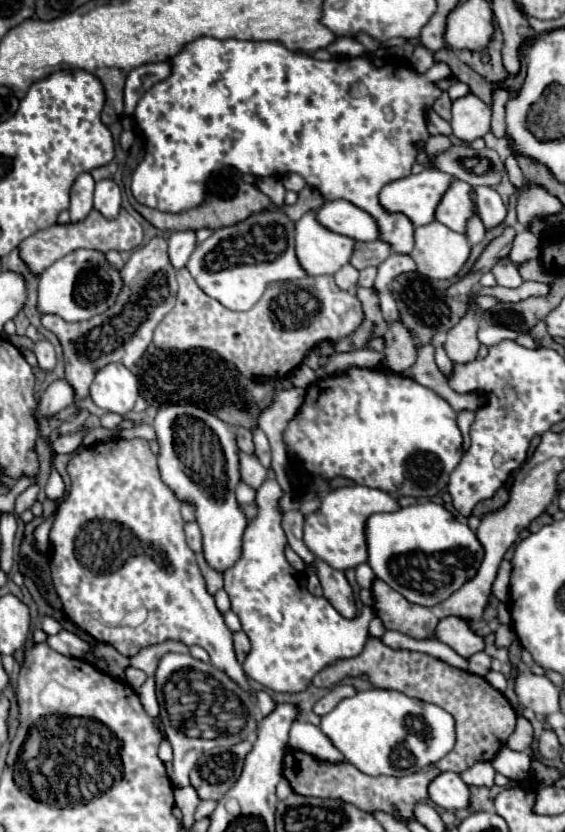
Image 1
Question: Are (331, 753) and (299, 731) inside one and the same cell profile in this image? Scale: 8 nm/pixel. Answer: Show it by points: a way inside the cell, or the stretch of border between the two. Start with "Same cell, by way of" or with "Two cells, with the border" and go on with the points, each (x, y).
Same cell, by way of (313, 739)

